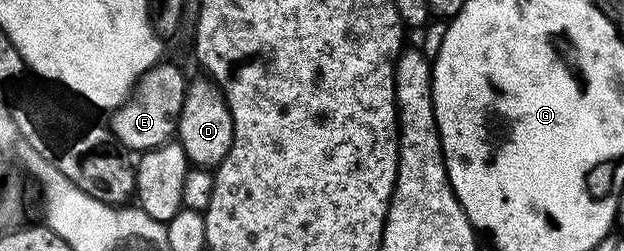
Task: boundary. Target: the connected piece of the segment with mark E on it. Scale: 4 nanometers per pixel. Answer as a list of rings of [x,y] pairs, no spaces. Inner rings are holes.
[[[157,64],[141,77],[133,95],[112,113],[111,127],[115,138],[133,154],[149,152],[170,143],[177,131],[177,119],[183,110],[186,87],[187,76],[177,64]]]

